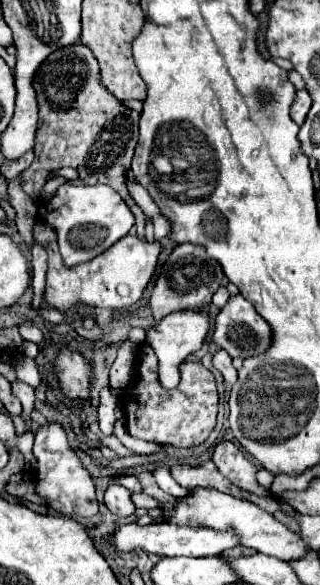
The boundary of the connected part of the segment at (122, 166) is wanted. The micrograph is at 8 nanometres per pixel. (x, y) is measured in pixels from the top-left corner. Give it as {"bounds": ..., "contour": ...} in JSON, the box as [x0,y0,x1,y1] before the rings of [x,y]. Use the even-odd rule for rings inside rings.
{"bounds":[21,43,145,239],"contour":[[[83,43],[57,49],[49,55],[49,59],[45,59],[37,69],[33,85],[39,101],[39,127],[35,139],[35,161],[21,173],[23,191],[37,199],[49,171],[55,171],[57,167],[73,167],[87,185],[105,183],[113,187],[135,215],[135,225],[129,233],[145,239],[145,215],[125,187],[125,175],[131,167],[133,149],[139,139],[139,113],[125,107],[123,101],[109,93],[101,83],[99,63],[93,51]]]}

